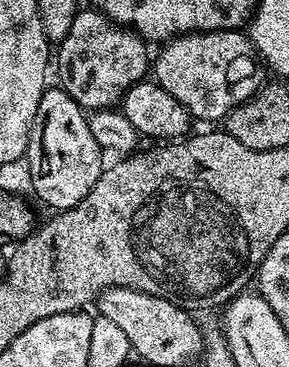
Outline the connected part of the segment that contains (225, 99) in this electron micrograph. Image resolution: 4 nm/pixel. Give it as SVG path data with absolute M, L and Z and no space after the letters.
M243 29L201 30L191 34L181 34L167 39L159 50L160 55L157 58L155 55L150 66L154 81L162 88L166 88L166 92L170 92L170 96L174 96L174 100L178 100L178 104L185 106L193 119L200 121L201 118L204 122L212 122L208 124L219 123L216 122L219 118L220 121L227 119L229 112L235 106L258 93L266 81L265 67L252 47L251 38Z

